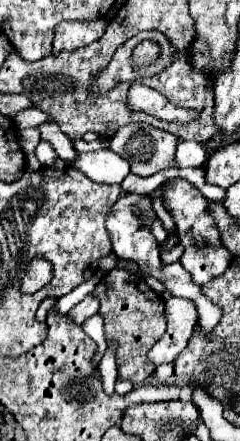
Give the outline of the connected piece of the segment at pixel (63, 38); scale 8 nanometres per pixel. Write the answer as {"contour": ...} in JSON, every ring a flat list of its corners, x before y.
{"contour":[[105,19,97,21,63,21,57,25,53,53,59,51,75,51,77,47,85,47,99,39,107,27]]}

